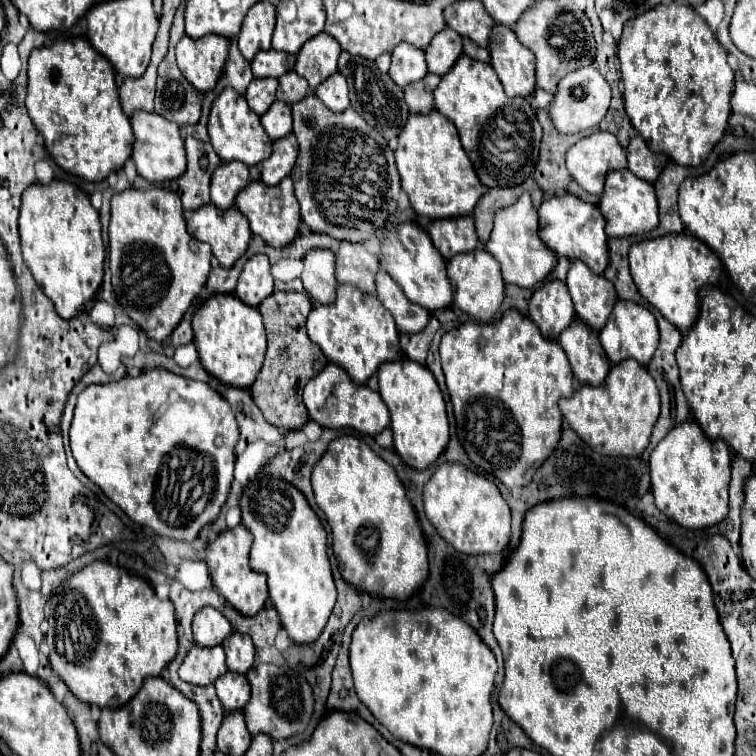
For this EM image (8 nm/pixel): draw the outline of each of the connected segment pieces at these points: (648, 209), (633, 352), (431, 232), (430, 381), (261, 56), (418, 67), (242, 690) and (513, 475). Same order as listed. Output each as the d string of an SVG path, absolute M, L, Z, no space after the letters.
M628 168L614 170L606 176L606 186L604 186L604 194L600 200L600 210L606 218L606 234L610 238L644 234L644 232L654 230L658 224L658 204L656 204L654 186L650 182L634 176Z
M618 300L606 326L600 330L600 344L612 364L618 364L626 358L634 358L640 366L646 366L652 360L658 348L658 326L654 316L636 302L622 302Z
M472 216L434 220L428 228L428 236L446 260L450 260L456 254L472 252L480 246Z
M398 358L394 362L386 362L378 368L380 396L386 402L392 422L394 448L400 458L416 470L424 470L438 460L438 456L446 450L450 440L448 416L444 396L432 376L432 372L424 364L416 364L408 358Z
M266 50L258 52L254 62L252 62L252 72L256 78L280 78L282 74L294 70L296 56L288 52L276 52L276 50Z
M398 44L392 52L392 66L388 74L400 88L404 88L410 82L422 80L428 74L424 52L412 48L410 44Z
M226 672L224 676L220 676L214 682L214 686L216 686L218 700L224 708L224 712L242 710L250 700L250 684L248 684L244 674Z
M508 310L492 326L476 326L476 322L468 322L446 332L440 342L440 362L454 404L458 438L466 452L480 458L478 462L482 468L496 476L504 486L526 486L560 440L562 414L558 400L562 396L572 396L574 376L560 344L544 338L528 316L522 316L518 310Z

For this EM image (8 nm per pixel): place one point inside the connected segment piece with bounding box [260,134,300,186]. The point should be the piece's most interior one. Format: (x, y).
(279, 165)

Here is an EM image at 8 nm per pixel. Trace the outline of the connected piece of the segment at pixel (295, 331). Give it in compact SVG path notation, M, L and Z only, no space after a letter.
M274 292L258 308L264 316L268 352L256 382L250 386L250 394L262 410L264 418L278 428L298 430L308 422L308 410L302 402L302 390L306 382L322 372L328 364L328 358L320 350L320 346L314 344L306 334L306 318L312 308L312 300L306 294L298 292Z

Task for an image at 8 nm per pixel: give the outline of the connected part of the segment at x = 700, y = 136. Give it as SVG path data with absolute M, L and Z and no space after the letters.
M678 2L658 4L656 8L640 14L640 16L636 16L636 18L632 18L632 20L628 20L624 24L624 32L622 32L622 38L618 42L618 58L620 58L620 74L622 74L622 82L624 82L624 106L626 106L626 114L628 114L630 122L632 122L632 126L646 140L648 148L652 148L652 152L664 152L676 164L684 164L684 166L698 166L698 164L702 164L704 158L710 154L710 150L722 140L724 130L728 128L728 118L732 114L730 98L732 98L732 92L734 92L734 70L730 68L726 52L720 46L720 42L714 36L714 32L708 28L706 20L692 6L686 6L686 4L678 4Z

